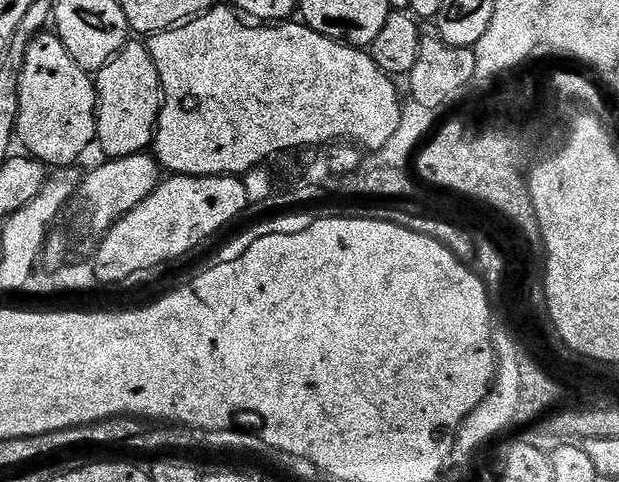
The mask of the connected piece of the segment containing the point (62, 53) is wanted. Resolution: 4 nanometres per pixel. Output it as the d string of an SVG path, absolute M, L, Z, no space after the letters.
M46 32L41 34L30 46L25 53L25 63L23 64L23 72L21 73L21 83L19 84L19 112L17 113L16 137L25 141L25 146L30 155L37 161L45 163L49 168L69 168L85 154L85 149L91 147L97 140L97 88L94 79L91 77L90 71L79 68L79 64L75 64L75 60L71 60L71 52L67 52L67 48L57 37L56 33Z

